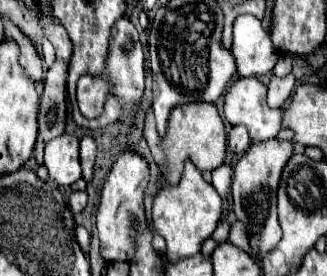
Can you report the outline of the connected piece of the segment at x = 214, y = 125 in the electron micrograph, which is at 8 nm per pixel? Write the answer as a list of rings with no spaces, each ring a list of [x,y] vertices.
[[[189,103],[189,105],[179,105],[177,109],[173,109],[173,113],[169,117],[169,129],[167,129],[167,135],[163,141],[159,141],[159,137],[157,137],[153,113],[147,113],[145,139],[147,139],[147,145],[153,153],[155,163],[159,165],[161,173],[167,175],[169,185],[179,185],[183,165],[187,159],[191,159],[199,171],[213,171],[225,163],[225,155],[227,155],[225,125],[213,103]]]

